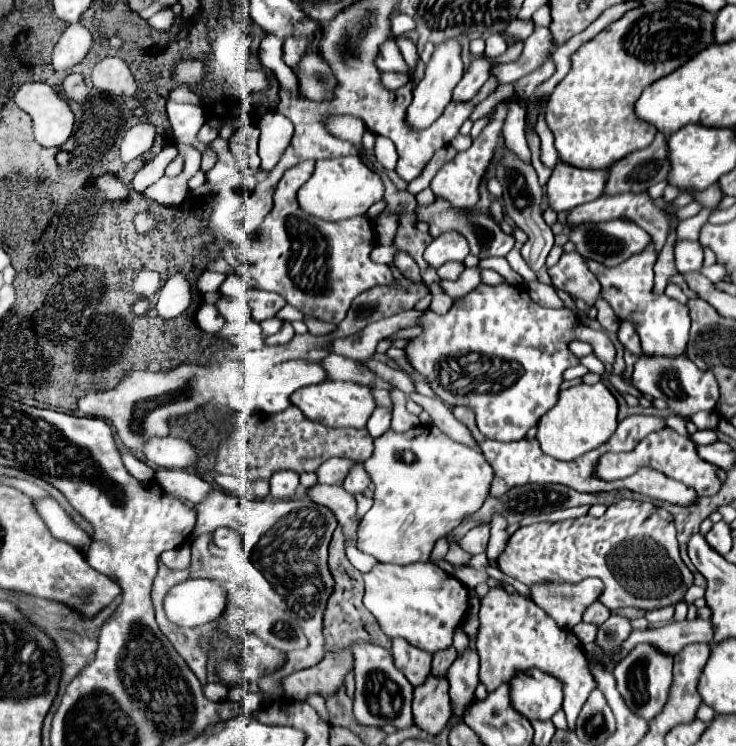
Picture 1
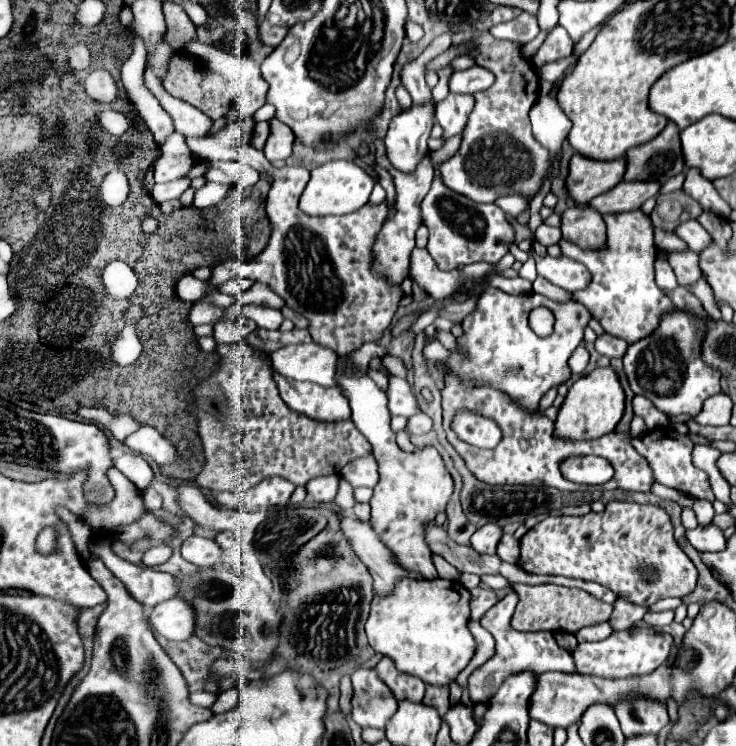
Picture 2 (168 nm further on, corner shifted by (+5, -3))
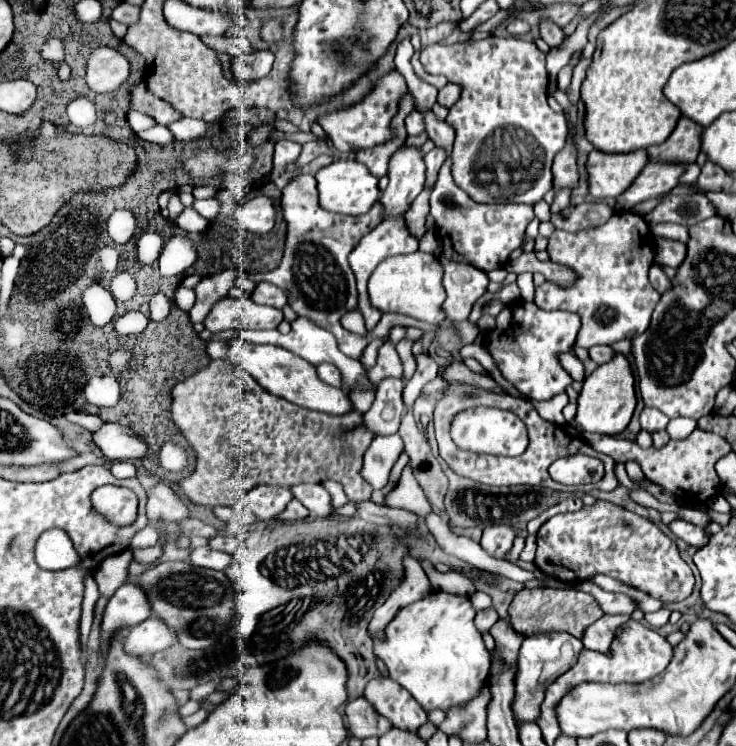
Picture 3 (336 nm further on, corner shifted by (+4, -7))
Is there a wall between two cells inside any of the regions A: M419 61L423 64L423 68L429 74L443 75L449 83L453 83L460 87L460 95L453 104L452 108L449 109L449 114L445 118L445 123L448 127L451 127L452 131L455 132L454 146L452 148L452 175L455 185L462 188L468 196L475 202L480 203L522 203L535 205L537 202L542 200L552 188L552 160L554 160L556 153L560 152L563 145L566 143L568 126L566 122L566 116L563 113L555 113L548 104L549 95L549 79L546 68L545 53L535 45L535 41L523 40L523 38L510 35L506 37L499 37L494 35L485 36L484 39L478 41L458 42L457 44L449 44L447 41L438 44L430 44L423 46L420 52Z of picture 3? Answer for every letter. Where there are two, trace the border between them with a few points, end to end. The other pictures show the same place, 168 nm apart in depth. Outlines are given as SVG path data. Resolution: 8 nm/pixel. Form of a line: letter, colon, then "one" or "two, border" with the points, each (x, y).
A: one

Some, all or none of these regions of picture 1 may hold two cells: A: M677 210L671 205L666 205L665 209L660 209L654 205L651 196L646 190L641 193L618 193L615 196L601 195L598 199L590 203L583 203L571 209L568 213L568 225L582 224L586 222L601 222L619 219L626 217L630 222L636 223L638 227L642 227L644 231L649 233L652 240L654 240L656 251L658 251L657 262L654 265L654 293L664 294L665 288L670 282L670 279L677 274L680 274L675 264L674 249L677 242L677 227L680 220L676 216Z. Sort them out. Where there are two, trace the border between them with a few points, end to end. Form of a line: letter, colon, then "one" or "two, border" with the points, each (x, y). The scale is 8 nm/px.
A: two, border (664, 209), (669, 219), (669, 227), (663, 247), (659, 252)

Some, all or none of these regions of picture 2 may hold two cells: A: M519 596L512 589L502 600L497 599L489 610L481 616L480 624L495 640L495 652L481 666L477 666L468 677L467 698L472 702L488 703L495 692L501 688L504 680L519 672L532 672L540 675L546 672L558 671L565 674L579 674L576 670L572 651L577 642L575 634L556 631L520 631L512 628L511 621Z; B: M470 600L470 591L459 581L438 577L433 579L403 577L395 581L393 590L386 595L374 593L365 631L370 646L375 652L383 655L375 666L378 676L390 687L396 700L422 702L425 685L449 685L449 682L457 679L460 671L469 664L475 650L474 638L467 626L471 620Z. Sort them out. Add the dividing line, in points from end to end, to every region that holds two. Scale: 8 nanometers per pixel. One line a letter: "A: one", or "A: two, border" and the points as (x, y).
A: two, border (555, 633), (554, 639), (557, 643), (571, 653)
B: two, border (383, 656), (386, 655), (402, 671), (417, 675), (425, 684)

